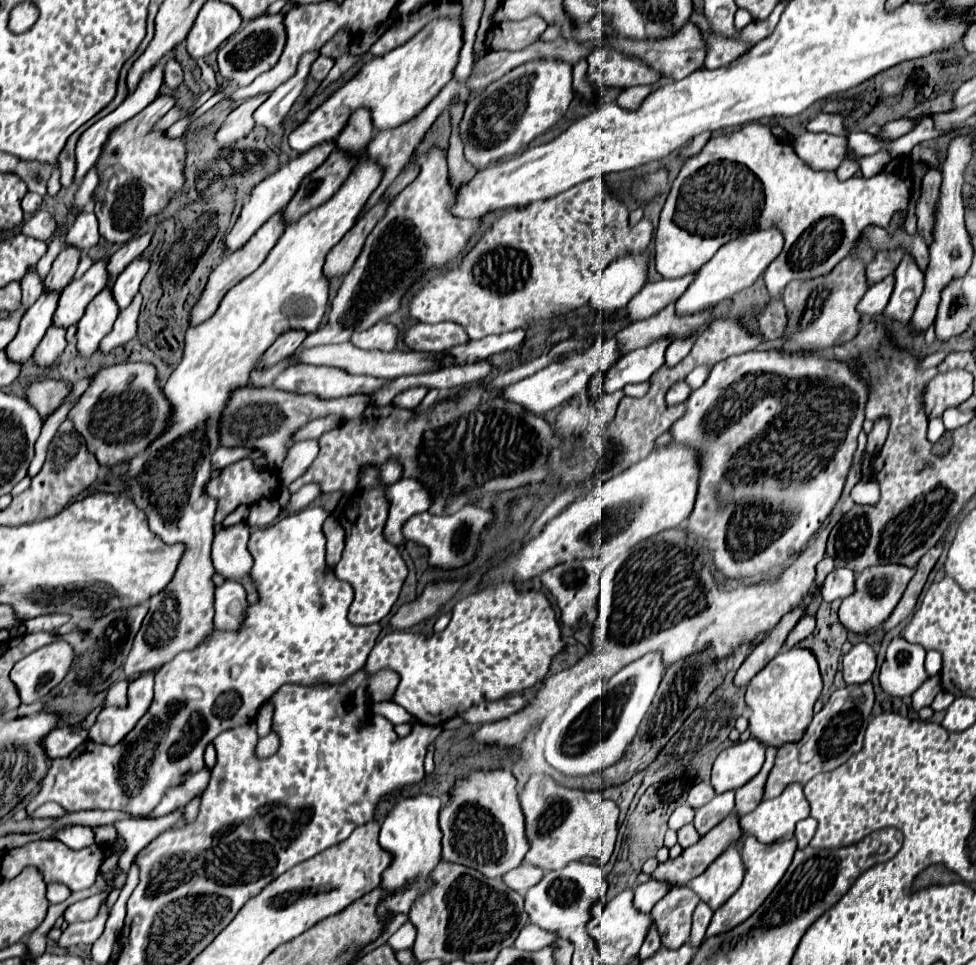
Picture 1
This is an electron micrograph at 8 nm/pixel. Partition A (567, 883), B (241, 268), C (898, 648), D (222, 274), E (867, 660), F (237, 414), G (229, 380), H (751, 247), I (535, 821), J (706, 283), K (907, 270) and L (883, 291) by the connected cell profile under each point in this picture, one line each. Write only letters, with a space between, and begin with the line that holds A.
A
B D
C
E
F
G
H J
I
K
L

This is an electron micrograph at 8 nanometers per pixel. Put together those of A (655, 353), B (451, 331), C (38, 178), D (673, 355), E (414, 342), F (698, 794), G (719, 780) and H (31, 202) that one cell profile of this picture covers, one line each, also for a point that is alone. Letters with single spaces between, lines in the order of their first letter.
A
B E
C
D
F
G
H

